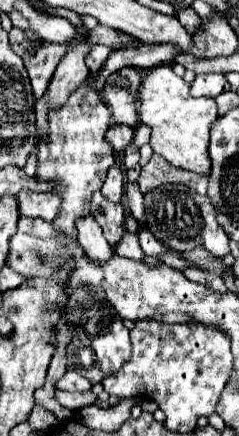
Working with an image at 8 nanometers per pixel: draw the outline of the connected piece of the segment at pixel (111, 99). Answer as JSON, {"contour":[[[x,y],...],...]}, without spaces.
{"contour":[[[124,67],[106,79],[102,99],[106,101],[112,119],[116,123],[126,123],[130,127],[138,125],[140,119],[136,111],[136,101],[138,101],[140,81],[142,75],[136,67]]]}

